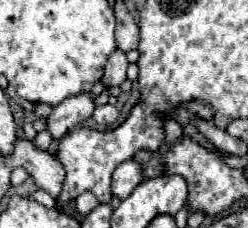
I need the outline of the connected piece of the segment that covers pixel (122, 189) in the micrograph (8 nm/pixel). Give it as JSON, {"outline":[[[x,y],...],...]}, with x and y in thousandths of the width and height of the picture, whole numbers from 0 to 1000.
{"outline":[[[508,702],[508,711],[476,719],[452,763],[452,851],[476,860],[484,877],[500,877],[532,851],[532,833],[573,789],[581,789],[581,772],[565,754],[565,719],[540,702]]]}

